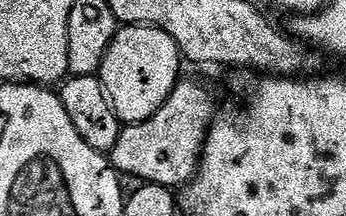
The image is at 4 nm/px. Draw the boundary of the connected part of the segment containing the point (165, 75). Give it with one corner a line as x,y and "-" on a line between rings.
120,26
109,45
107,56
103,58
103,66
97,72
103,80
103,86
107,88
107,95
115,106
120,123
144,123
149,117
153,117
153,113
157,113
157,109
161,109
161,105
165,105
165,101
175,92
175,85
181,78
179,63
181,64
181,52
178,45
173,41
173,37
169,37
169,33
165,33
160,27

